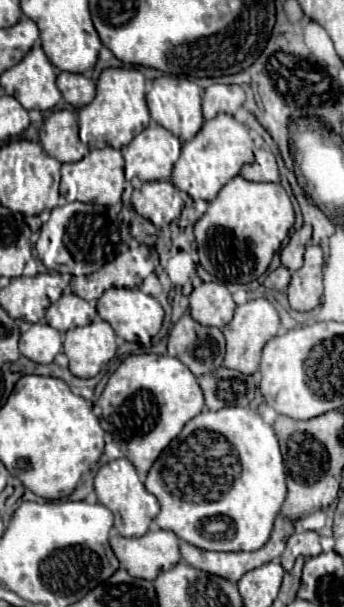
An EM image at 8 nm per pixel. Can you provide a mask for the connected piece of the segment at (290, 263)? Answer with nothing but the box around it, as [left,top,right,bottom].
[281,223,311,271]

